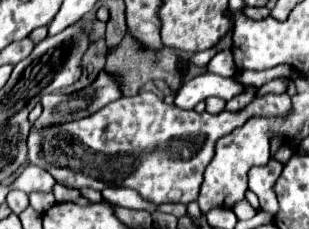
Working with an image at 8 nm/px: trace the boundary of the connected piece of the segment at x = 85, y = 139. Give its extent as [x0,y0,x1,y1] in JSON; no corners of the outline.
[28,92,292,202]

